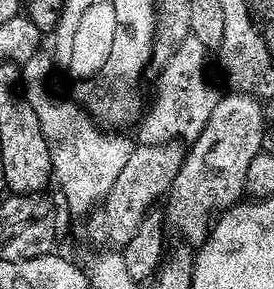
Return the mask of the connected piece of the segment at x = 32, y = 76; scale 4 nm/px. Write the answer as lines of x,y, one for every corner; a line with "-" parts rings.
40,52
40,62
26,58
22,64
22,89
27,103
38,115
43,135
52,150
54,180
60,184
69,210
84,216
106,199
136,144
131,137
110,138
96,130
85,130
78,122
79,107
50,94
48,80
53,68
53,61
47,53

